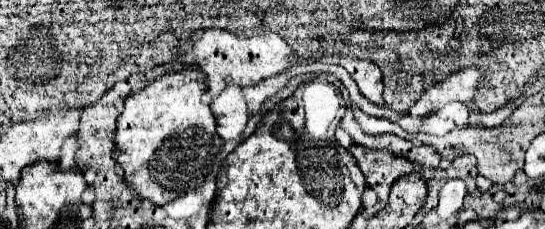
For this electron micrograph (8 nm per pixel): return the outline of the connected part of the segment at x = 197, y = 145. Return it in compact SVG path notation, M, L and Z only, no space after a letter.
M189 67L175 73L165 73L161 79L155 79L151 85L139 93L131 93L125 99L125 109L117 117L115 145L121 149L121 155L115 157L117 165L123 167L125 183L145 201L153 205L165 205L187 191L193 191L205 181L205 175L211 171L215 155L221 151L223 141L215 131L215 117L209 105L203 103L203 73L197 67Z

